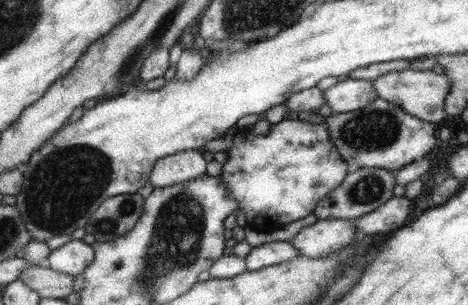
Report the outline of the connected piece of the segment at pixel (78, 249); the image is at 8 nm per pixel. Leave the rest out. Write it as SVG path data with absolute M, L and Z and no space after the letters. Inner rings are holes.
M72 239L65 245L53 249L47 261L47 265L77 278L86 267L95 259L96 253L91 244L82 239Z

